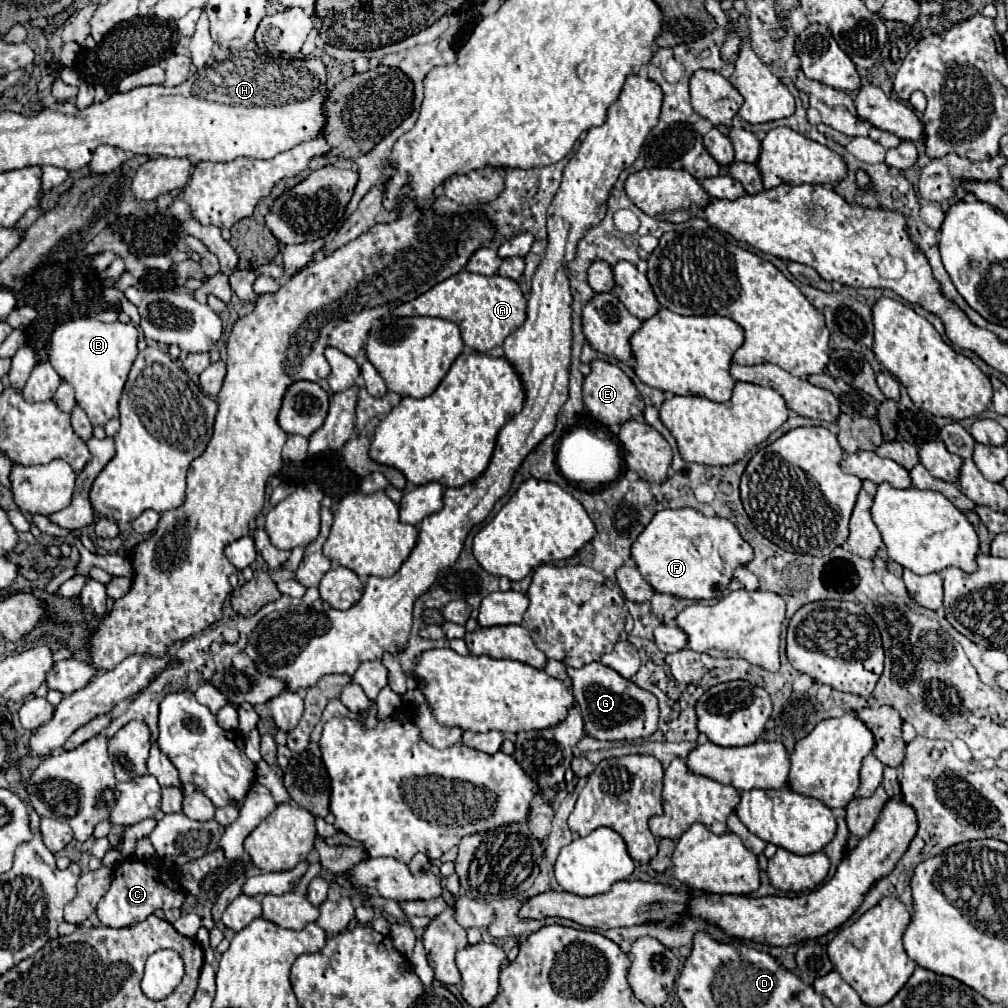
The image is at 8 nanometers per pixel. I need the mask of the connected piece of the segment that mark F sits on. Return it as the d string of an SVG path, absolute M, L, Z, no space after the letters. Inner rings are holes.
M681 508L657 512L631 546L631 558L655 592L691 600L713 600L725 592L733 572L751 562L753 550L731 520L707 518L693 508Z

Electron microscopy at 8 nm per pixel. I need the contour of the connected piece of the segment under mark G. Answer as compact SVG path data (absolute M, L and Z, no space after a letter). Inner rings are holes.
M591 662L583 668L567 668L567 674L573 682L573 696L581 708L589 736L597 740L635 740L647 738L657 730L659 706L651 692L641 690L601 662Z

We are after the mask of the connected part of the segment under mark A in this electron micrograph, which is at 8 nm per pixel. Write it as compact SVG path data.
M467 270L451 276L449 280L433 286L429 292L421 294L413 302L401 304L395 308L393 316L437 316L443 320L451 320L459 326L465 346L477 352L489 352L495 346L501 346L503 340L513 334L525 322L527 302L519 284L511 278L495 276L481 276L471 274Z

